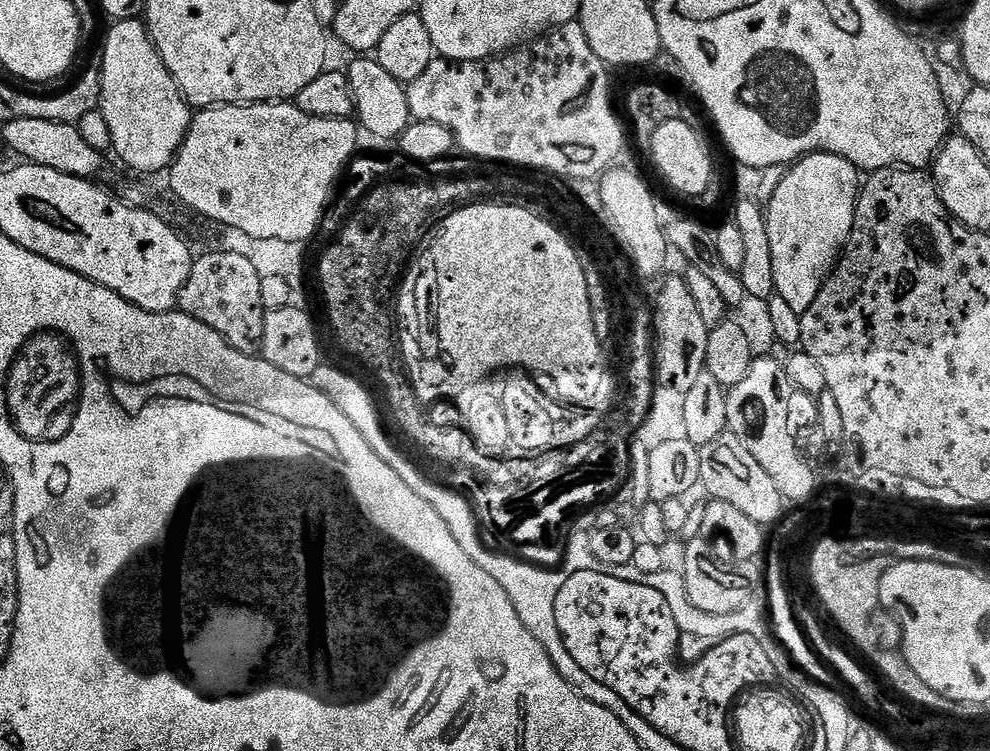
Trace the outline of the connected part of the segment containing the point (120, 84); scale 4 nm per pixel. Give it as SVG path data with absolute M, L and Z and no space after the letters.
M118 20L104 40L98 111L110 125L112 152L136 172L160 172L175 160L194 115L140 20Z

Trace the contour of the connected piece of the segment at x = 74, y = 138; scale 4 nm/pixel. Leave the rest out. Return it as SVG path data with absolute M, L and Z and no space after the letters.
M13 118L9 124L3 125L4 144L20 156L21 161L50 166L50 170L58 170L62 174L77 176L83 180L92 180L104 168L105 153L93 150L82 138L79 127L62 122L46 122L46 118Z

